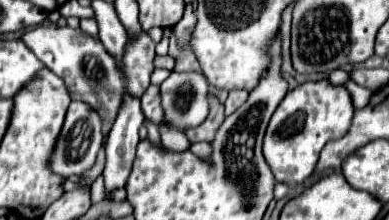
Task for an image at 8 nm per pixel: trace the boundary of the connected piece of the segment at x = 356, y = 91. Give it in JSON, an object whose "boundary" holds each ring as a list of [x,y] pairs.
{"boundary":[[[347,81],[347,83],[343,83],[343,87],[349,91],[349,95],[351,95],[351,101],[353,101],[355,109],[361,109],[361,107],[365,107],[365,103],[371,99],[371,91],[367,91],[365,87],[361,87],[361,85],[353,83],[353,81]]]}

